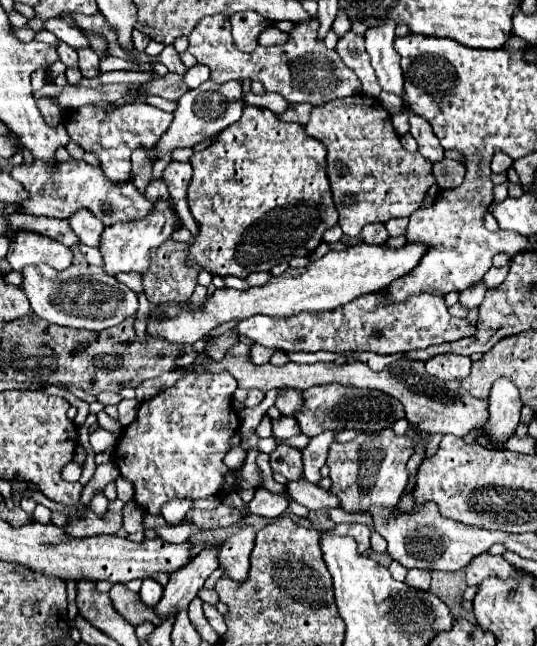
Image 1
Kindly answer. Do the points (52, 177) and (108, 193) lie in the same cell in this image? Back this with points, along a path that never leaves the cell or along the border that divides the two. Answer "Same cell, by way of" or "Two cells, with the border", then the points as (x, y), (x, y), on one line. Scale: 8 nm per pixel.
Same cell, by way of (98, 180)

